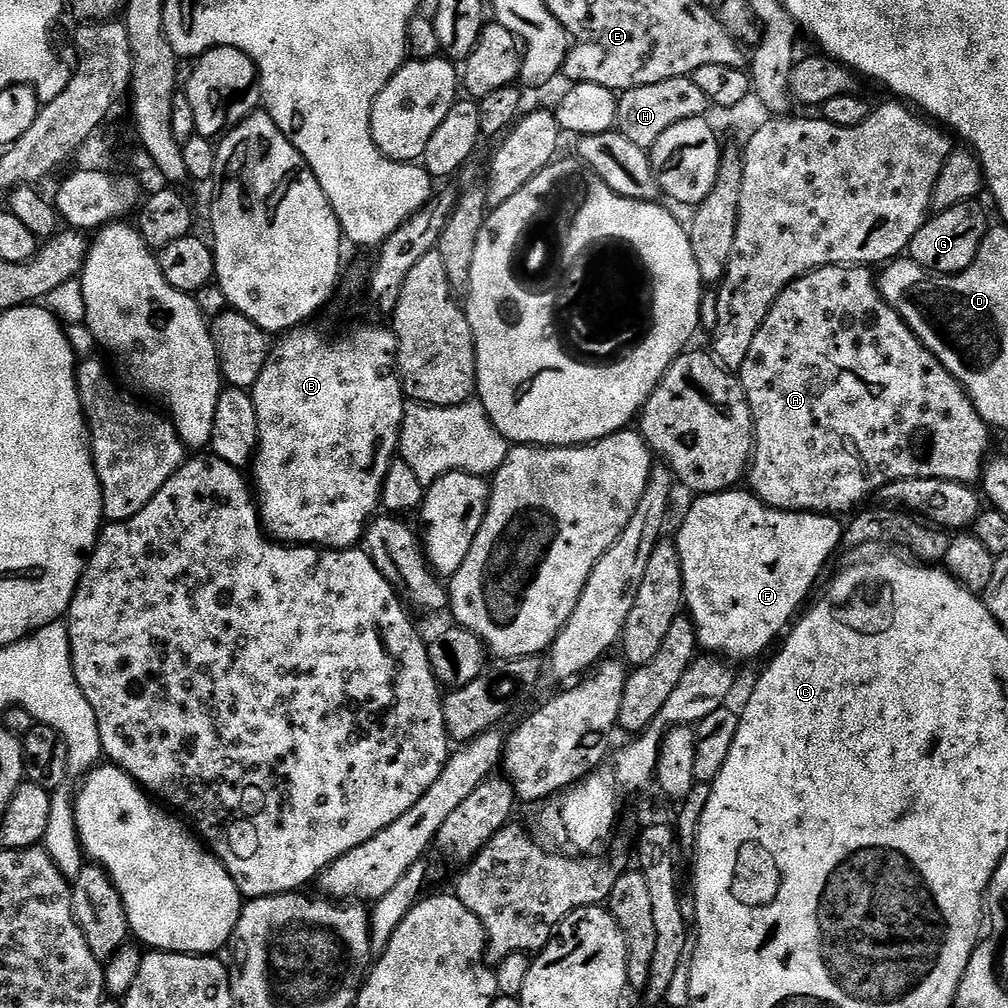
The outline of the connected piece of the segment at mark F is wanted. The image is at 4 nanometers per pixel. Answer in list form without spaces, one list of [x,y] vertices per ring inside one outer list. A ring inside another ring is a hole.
[[[740,491],[697,495],[693,499],[692,509],[685,514],[684,521],[680,524],[680,533],[674,536],[682,566],[684,604],[687,615],[696,628],[699,647],[708,651],[705,653],[729,661],[752,660],[755,656],[762,655],[772,643],[777,643],[781,633],[797,619],[798,613],[805,607],[804,599],[811,594],[828,559],[835,554],[836,547],[841,547],[845,529],[843,523],[836,521],[839,519],[835,515],[780,512],[777,508],[763,504],[751,491]]]

